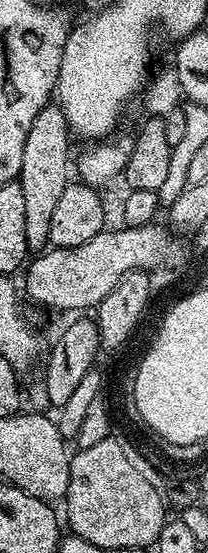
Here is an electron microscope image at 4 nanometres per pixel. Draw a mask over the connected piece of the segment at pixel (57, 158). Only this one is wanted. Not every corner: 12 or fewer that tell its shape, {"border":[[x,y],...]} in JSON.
{"border":[[65,113],[33,117],[17,182],[25,196],[27,250],[49,244],[69,182]]}

